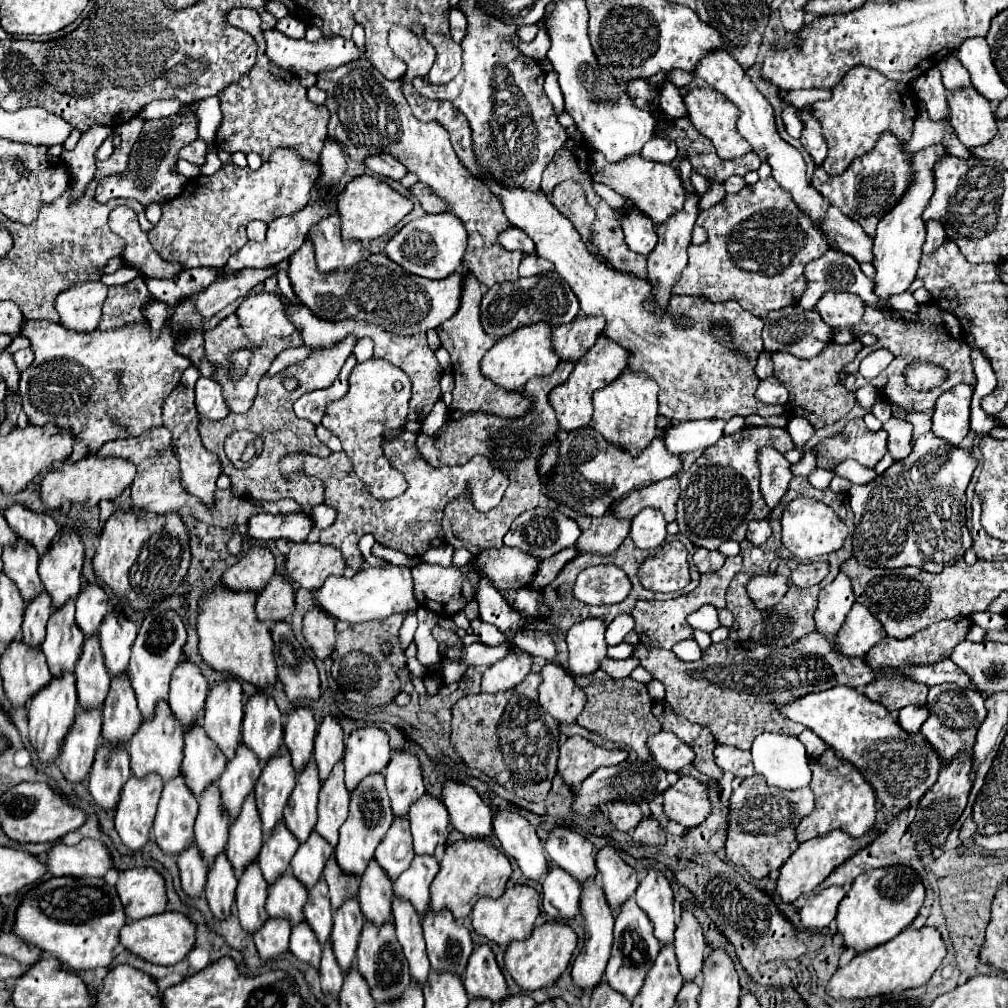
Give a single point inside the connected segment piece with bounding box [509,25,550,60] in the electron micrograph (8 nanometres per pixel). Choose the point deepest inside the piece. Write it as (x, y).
(537, 49)

